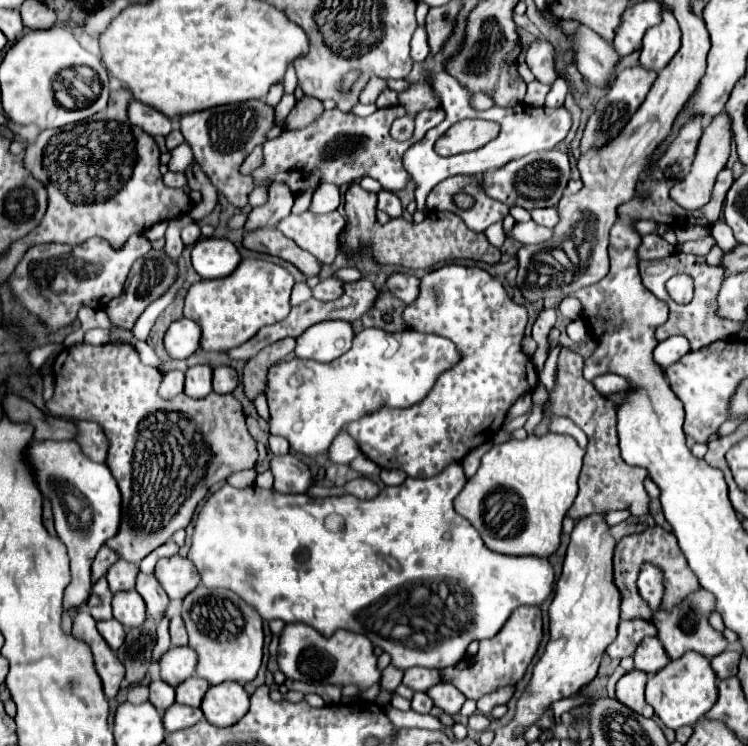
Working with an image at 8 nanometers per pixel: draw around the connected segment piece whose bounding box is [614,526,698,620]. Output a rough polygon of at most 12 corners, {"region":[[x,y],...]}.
{"region":[[662,526],[624,536],[614,554],[622,620],[652,620],[636,588],[644,562],[666,570],[670,606],[698,588]]}

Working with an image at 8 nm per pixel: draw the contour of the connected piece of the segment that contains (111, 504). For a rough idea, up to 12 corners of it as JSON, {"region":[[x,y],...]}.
{"region":[[38,442],[28,462],[52,500],[72,582],[64,612],[90,598],[90,566],[120,528],[106,464],[76,442]]}

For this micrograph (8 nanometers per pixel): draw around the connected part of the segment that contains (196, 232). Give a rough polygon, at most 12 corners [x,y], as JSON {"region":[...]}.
{"region":[[190,224],[182,230],[186,246],[200,240],[200,226]]}

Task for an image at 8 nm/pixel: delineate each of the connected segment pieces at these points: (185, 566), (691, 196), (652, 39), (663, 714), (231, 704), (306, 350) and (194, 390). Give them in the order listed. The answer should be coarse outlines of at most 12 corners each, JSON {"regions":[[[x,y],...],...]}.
{"regions":[[[188,558],[158,560],[154,574],[172,600],[200,584]],[[726,112],[712,118],[692,172],[670,196],[688,210],[708,204],[732,144]],[[662,22],[644,34],[640,64],[660,72],[680,48],[678,22]],[[688,652],[646,684],[646,702],[672,730],[718,700],[710,660]],[[238,682],[208,690],[200,708],[210,724],[232,726],[248,712]],[[344,320],[310,326],[296,338],[298,358],[332,362],[352,346]],[[212,368],[186,370],[184,394],[204,398],[212,392]]]}

